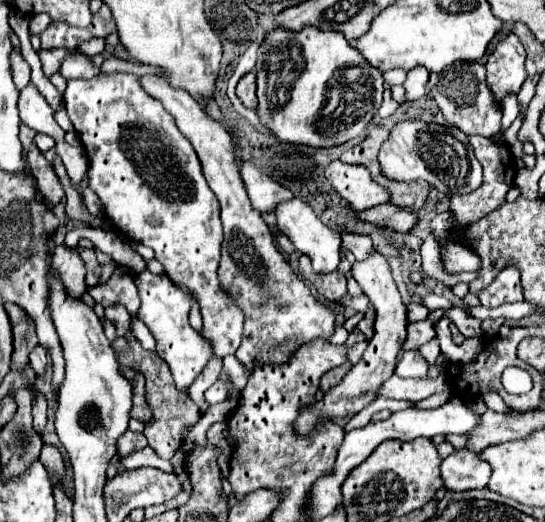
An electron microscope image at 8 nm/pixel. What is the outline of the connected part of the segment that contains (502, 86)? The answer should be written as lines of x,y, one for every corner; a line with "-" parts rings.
510,34
510,40
502,40
488,56
486,82
496,102
520,92
520,86
526,80
524,60
526,50
514,34

